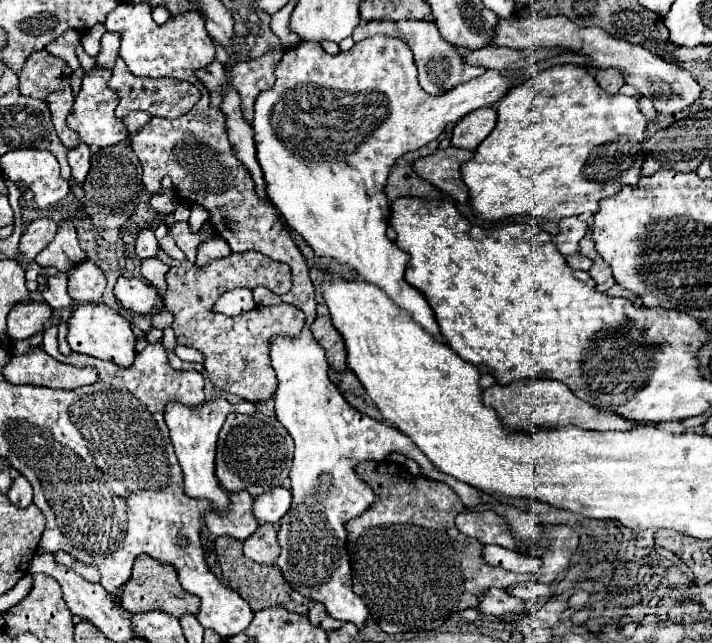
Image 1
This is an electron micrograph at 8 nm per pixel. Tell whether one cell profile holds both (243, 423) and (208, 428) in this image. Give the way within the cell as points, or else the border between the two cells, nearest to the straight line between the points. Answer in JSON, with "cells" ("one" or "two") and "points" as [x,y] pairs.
{"cells":"two","points":[[229,493],[218,482],[215,473],[215,455],[220,430],[228,414],[254,414],[254,412],[257,412]]}

